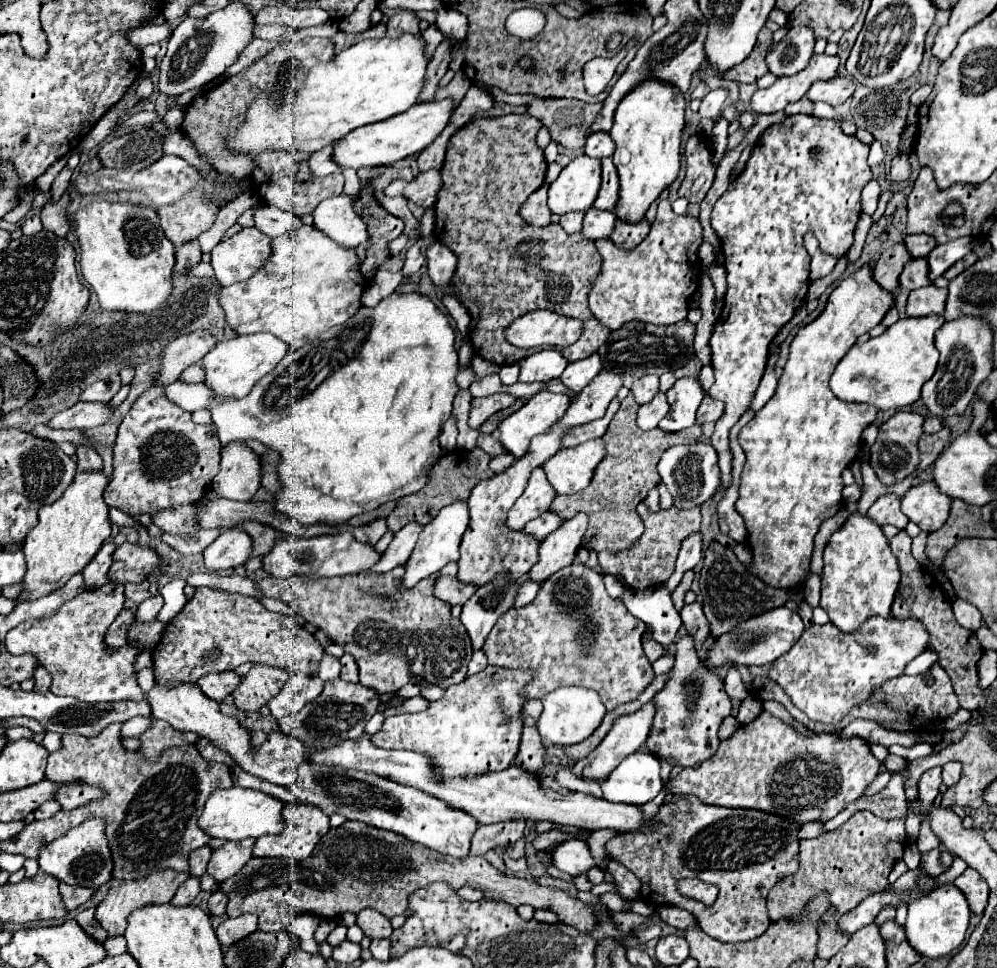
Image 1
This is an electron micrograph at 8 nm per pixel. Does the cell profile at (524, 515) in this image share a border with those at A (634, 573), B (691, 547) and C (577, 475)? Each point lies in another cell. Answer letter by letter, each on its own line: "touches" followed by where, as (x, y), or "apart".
A: apart
B: apart
C: touches (548, 480)

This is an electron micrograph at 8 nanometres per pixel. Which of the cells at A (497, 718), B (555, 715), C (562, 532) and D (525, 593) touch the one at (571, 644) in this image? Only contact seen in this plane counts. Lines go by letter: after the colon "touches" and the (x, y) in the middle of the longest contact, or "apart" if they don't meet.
A: touches (518, 669)
B: touches (582, 687)
C: touches (557, 571)
D: touches (531, 601)

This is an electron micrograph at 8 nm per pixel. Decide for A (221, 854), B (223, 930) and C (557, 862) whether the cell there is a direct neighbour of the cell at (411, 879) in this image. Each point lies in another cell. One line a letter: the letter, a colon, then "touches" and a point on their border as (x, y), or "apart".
A: touches (237, 871)
B: touches (247, 913)
C: apart

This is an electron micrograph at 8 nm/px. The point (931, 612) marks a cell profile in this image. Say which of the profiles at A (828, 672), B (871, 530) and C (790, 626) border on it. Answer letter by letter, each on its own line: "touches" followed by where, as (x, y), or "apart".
A: touches (916, 619)
B: touches (899, 572)
C: apart

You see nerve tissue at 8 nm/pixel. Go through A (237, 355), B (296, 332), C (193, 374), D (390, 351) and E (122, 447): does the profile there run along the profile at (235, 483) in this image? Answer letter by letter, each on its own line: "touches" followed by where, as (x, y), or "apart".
A: apart
B: apart
C: apart
D: touches (231, 441)
E: touches (218, 468)

